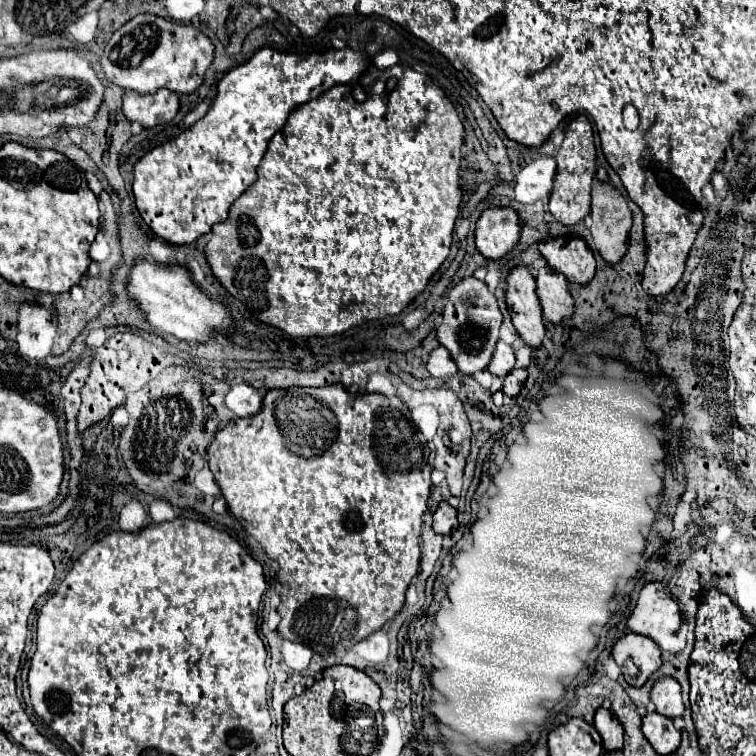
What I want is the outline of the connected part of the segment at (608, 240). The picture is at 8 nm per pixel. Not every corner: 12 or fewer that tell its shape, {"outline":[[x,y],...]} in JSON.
{"outline":[[593,180],[591,236],[609,264],[627,250],[631,210],[615,186]]}

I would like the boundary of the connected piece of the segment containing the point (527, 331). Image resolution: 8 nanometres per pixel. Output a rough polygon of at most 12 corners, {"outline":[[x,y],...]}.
{"outline":[[527,266],[507,274],[505,300],[519,336],[545,338],[535,278]]}

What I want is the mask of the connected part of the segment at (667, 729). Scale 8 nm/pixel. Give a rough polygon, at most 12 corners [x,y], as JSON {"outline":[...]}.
{"outline":[[657,712],[643,716],[643,734],[659,754],[675,752],[681,734]]}

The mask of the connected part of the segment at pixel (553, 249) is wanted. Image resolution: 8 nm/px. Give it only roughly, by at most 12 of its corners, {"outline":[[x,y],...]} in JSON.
{"outline":[[577,236],[537,244],[551,268],[569,282],[595,274],[591,248]]}

